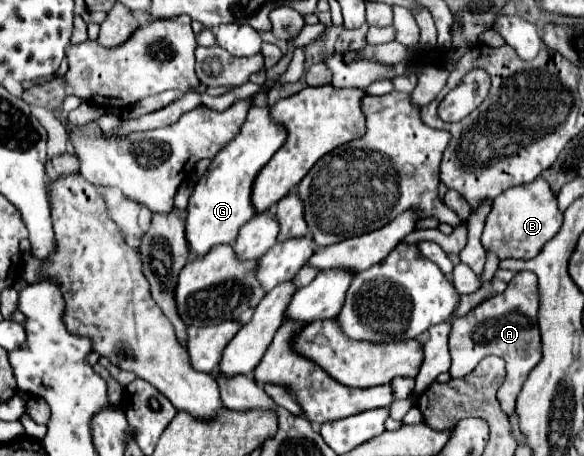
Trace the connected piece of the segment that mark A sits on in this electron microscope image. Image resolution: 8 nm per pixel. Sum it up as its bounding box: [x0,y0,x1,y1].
[448,271,542,415]

